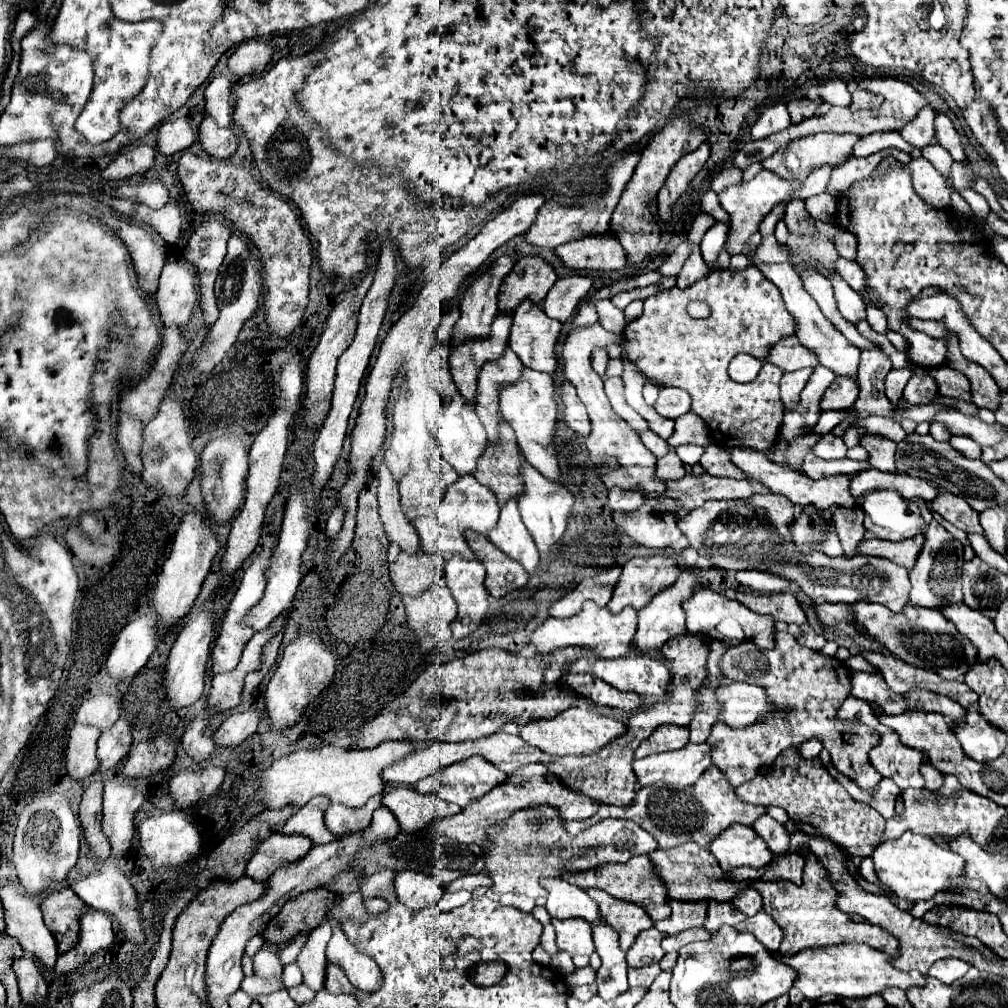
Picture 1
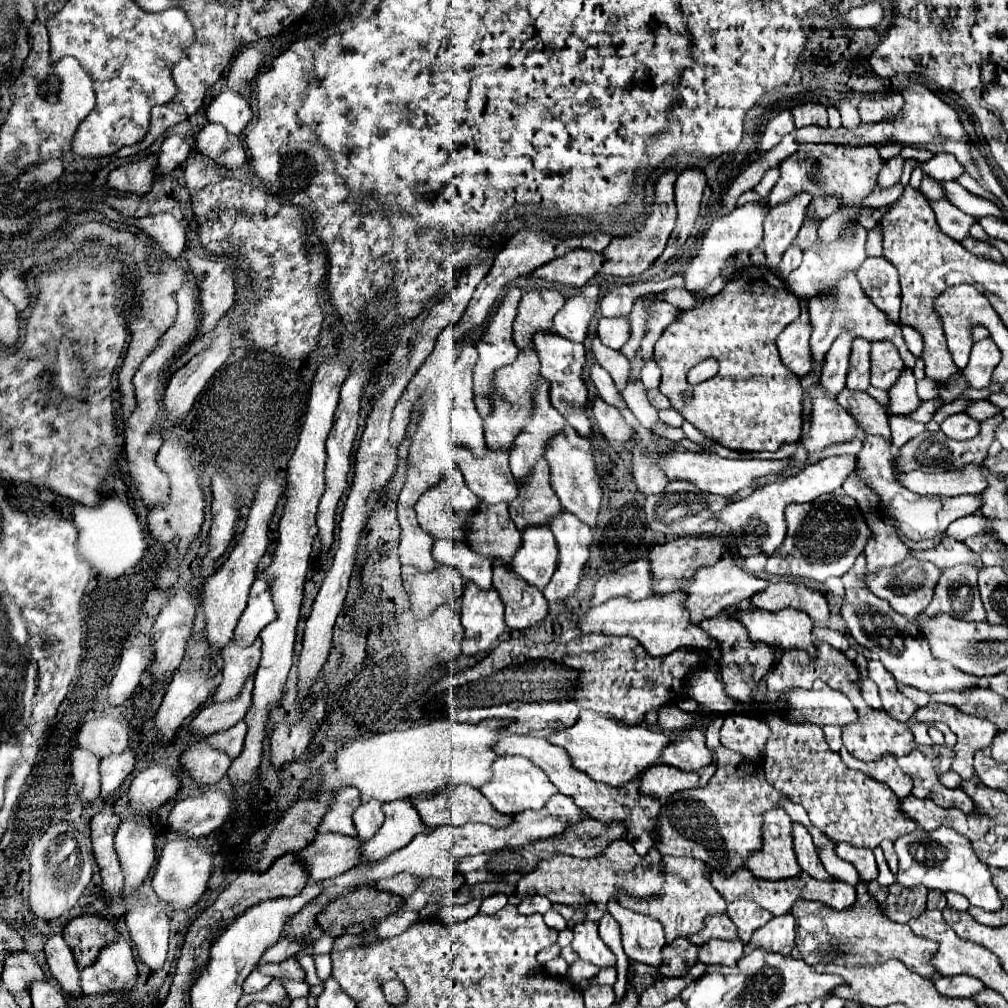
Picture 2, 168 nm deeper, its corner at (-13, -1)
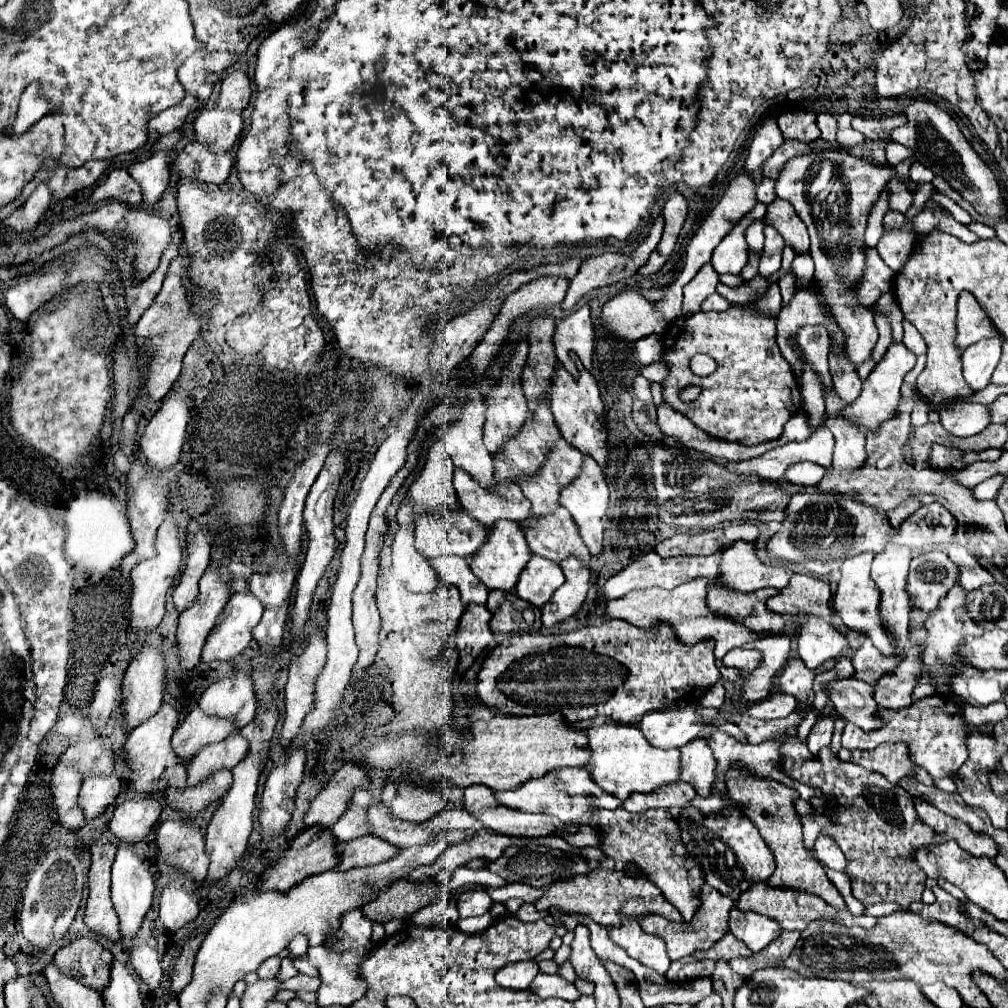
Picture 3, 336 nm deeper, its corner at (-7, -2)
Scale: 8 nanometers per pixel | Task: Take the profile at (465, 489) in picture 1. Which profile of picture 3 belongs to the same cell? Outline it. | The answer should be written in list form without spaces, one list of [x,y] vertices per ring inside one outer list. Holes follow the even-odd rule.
[[[511,521],[495,523],[495,527],[487,535],[487,543],[483,545],[483,549],[469,561],[475,577],[479,577],[479,581],[483,581],[483,585],[487,585],[489,591],[493,591],[493,589],[501,589],[507,593],[513,591],[519,575],[523,573],[523,567],[529,563],[529,559],[533,555],[523,531],[519,527],[517,529],[515,527],[517,525]]]

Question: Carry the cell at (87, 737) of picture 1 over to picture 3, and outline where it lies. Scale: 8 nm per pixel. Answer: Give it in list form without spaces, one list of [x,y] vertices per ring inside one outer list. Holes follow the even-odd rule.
[[[63,761],[55,765],[51,777],[51,797],[59,823],[69,831],[79,831],[85,825],[83,811],[77,805],[81,783],[83,783],[81,773],[75,767]]]

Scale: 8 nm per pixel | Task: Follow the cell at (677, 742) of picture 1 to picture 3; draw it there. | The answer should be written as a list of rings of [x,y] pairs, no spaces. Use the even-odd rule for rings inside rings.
[[[697,737],[681,749],[681,781],[693,785],[701,797],[709,797],[715,783],[715,755],[707,747],[707,739]]]

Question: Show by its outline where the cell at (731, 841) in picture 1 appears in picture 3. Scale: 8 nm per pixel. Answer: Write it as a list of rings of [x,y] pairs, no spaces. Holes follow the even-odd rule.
[[[727,771],[727,793],[739,803],[749,803],[745,807],[745,815],[759,827],[761,837],[767,841],[769,849],[775,855],[777,869],[769,879],[771,887],[805,891],[821,897],[835,909],[847,909],[841,893],[829,881],[813,851],[803,845],[803,825],[795,811],[795,801],[799,799],[799,793],[795,789],[773,779],[755,779],[755,775],[739,775],[739,771]]]

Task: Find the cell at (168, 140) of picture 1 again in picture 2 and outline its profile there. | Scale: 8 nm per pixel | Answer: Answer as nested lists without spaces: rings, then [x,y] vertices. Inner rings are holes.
[[[169,136],[165,138],[159,154],[159,168],[163,172],[171,172],[175,166],[179,166],[191,152],[191,144],[183,136]]]

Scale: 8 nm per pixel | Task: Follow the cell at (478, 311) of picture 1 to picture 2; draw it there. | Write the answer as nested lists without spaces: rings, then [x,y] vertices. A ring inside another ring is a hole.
[[[515,286],[509,288],[509,292],[507,292],[507,296],[503,298],[503,302],[499,304],[495,316],[491,316],[489,322],[485,324],[483,336],[475,342],[475,348],[477,348],[477,352],[479,352],[479,360],[477,360],[475,368],[473,368],[473,382],[475,382],[473,392],[475,392],[475,404],[477,404],[477,410],[479,410],[481,418],[485,418],[485,416],[491,412],[491,404],[487,402],[487,394],[489,394],[489,390],[493,388],[493,380],[491,380],[493,372],[495,372],[499,366],[511,364],[511,362],[515,360],[515,356],[517,356],[517,346],[515,346],[515,342],[513,342],[511,322],[513,322],[513,318],[515,318],[515,308],[517,308],[519,298],[521,298],[521,290],[515,288]]]

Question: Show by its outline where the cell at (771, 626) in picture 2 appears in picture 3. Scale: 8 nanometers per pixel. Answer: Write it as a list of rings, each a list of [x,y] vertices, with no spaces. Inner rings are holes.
[[[797,615],[801,633],[797,639],[797,651],[803,663],[811,669],[819,667],[823,661],[839,659],[849,649],[849,641],[831,623],[815,615]]]

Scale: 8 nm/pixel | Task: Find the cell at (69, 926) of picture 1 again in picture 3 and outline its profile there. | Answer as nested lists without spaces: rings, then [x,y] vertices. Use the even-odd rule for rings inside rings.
[[[75,939],[55,955],[55,965],[65,975],[83,981],[87,987],[95,991],[103,991],[107,987],[109,971],[111,971],[111,951],[107,951],[101,943],[91,939]]]

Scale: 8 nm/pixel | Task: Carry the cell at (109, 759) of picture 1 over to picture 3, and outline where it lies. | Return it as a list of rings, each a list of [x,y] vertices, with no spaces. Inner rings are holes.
[[[115,773],[107,777],[87,777],[79,793],[79,807],[83,807],[87,823],[99,817],[111,803],[115,803],[119,791],[121,791],[121,781]]]

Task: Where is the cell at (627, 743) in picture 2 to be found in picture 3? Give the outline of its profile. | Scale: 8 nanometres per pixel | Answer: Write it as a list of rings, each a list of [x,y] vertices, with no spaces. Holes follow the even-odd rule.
[[[609,723],[601,727],[589,727],[585,731],[589,737],[591,761],[587,763],[587,771],[597,781],[599,787],[613,793],[619,799],[627,799],[631,793],[651,793],[665,785],[679,781],[679,749],[657,749],[643,739],[643,733],[635,725],[619,725]]]

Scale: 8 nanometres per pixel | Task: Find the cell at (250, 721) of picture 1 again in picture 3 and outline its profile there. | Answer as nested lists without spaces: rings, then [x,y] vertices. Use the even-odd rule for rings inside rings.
[[[229,735],[219,743],[207,745],[187,765],[187,783],[199,783],[199,779],[211,775],[211,771],[235,767],[235,763],[247,755],[247,747],[249,743],[241,735]]]

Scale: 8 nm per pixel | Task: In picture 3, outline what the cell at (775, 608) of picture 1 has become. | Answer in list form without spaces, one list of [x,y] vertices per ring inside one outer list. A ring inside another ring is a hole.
[[[793,575],[789,585],[767,601],[767,607],[781,615],[829,615],[831,585],[811,575]]]

